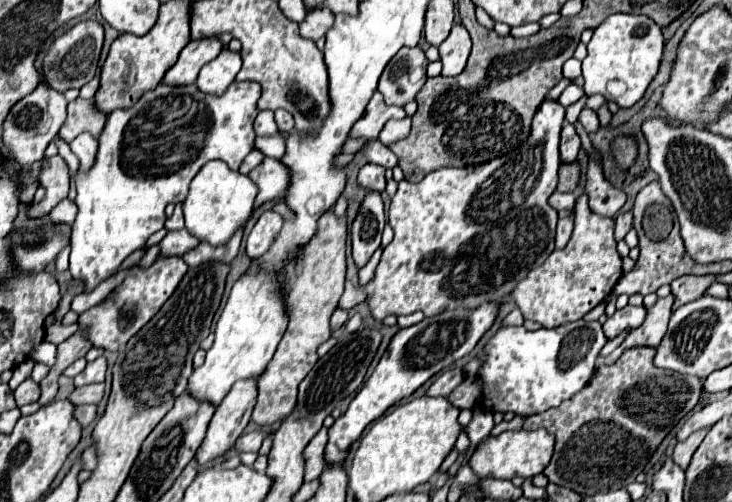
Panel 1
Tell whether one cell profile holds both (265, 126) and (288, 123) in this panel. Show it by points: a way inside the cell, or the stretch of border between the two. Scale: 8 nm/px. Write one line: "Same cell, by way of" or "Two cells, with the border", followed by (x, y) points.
Two cells, with the border (275, 111), (275, 121), (278, 125), (278, 130), (281, 133)

